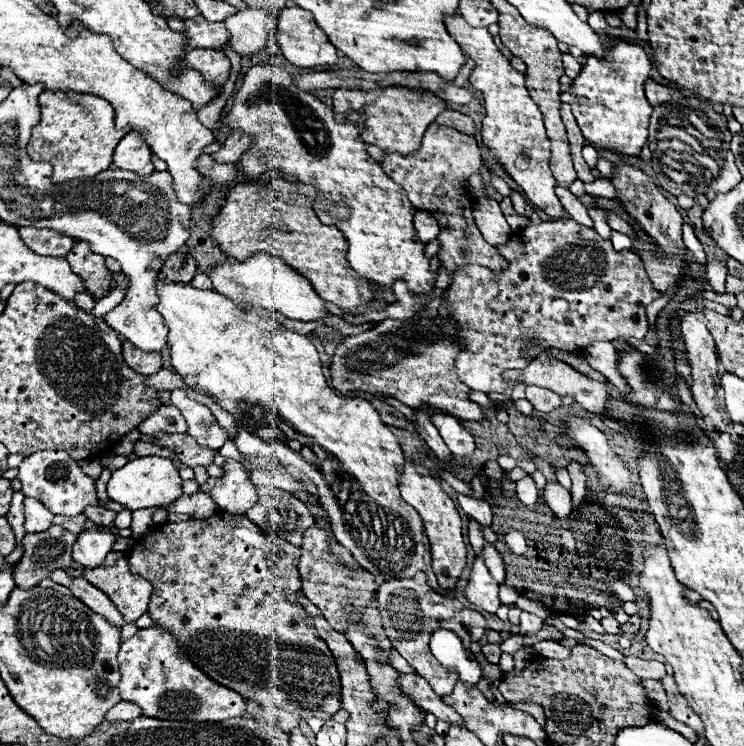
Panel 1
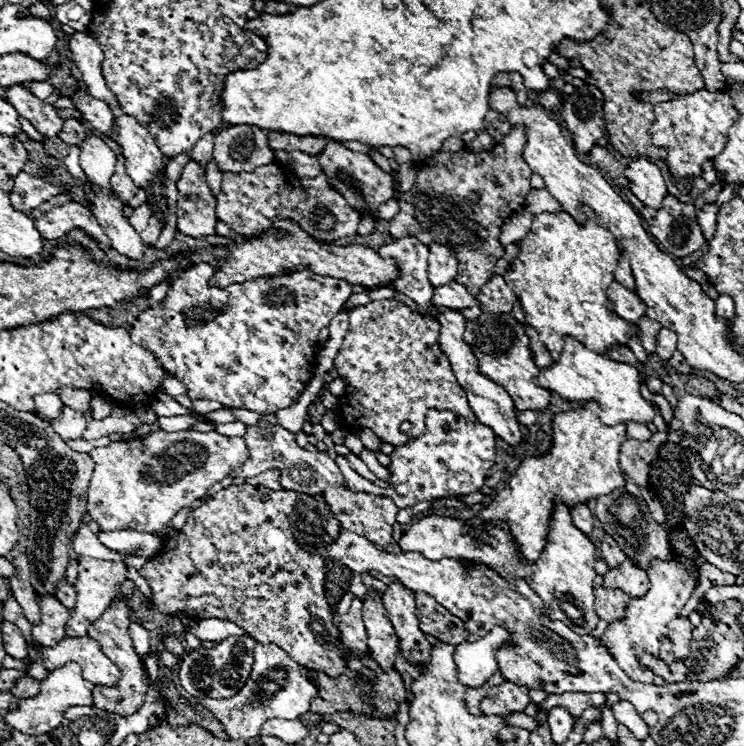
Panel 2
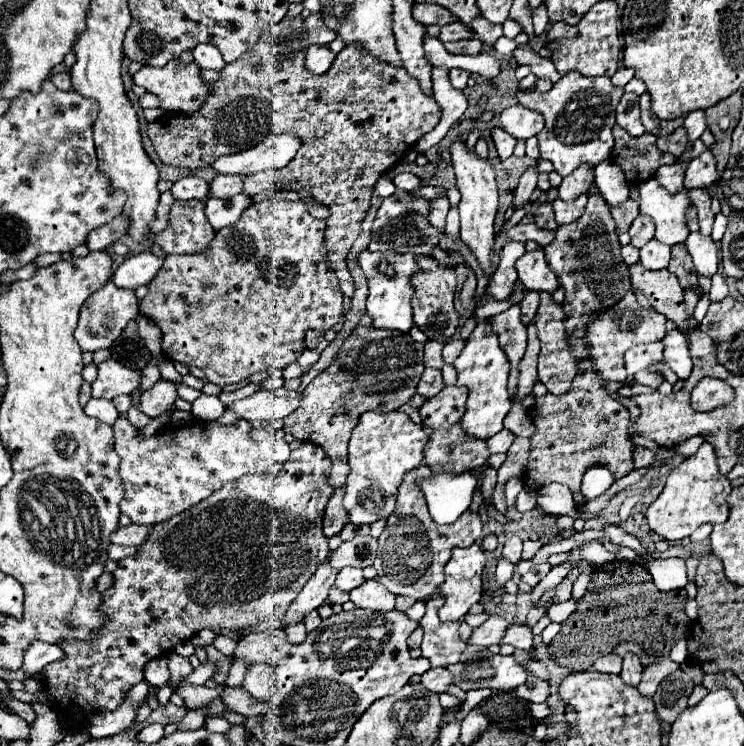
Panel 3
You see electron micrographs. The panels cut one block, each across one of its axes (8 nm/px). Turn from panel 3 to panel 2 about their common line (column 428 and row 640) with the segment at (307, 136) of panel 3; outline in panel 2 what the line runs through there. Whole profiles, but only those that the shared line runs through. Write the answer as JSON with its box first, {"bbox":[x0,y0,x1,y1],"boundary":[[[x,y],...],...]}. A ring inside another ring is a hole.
{"bbox":[88,600,146,716],"boundary":[[[120,600],[120,602],[114,602],[106,612],[104,616],[100,618],[100,622],[94,622],[92,630],[88,630],[88,636],[94,638],[104,654],[108,654],[108,658],[112,662],[116,662],[116,666],[120,666],[122,670],[122,678],[118,682],[116,688],[104,688],[104,686],[96,686],[94,690],[94,706],[100,708],[100,710],[106,710],[106,712],[114,712],[114,714],[120,714],[120,716],[132,716],[142,704],[144,704],[144,696],[146,696],[146,680],[144,680],[144,666],[142,666],[142,660],[138,658],[138,654],[134,652],[132,648],[132,640],[128,636],[128,626],[130,626],[130,618],[128,618],[128,608],[126,604]]]}

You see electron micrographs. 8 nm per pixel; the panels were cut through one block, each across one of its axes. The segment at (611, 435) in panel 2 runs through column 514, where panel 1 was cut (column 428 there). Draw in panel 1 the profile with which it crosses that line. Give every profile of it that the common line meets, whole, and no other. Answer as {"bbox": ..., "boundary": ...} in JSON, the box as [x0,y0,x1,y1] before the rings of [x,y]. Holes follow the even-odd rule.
{"bbox":[398,460,466,590],"boundary":[[[406,460],[400,470],[398,478],[400,494],[406,504],[410,504],[422,518],[424,532],[430,540],[430,550],[432,550],[432,568],[438,578],[438,584],[444,586],[446,590],[454,590],[458,576],[462,568],[466,566],[466,546],[462,540],[462,520],[460,514],[452,502],[452,498],[442,490],[440,482],[430,476],[430,470]]]}

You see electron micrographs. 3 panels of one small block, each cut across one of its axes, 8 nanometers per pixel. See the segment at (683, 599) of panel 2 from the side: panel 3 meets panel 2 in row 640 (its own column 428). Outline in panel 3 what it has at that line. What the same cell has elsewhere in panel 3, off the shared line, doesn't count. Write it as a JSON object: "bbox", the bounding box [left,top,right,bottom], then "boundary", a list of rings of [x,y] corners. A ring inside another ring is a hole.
{"bbox":[420,590,466,666],"boundary":[[[436,590],[430,600],[426,600],[426,614],[420,620],[424,630],[422,656],[430,660],[432,666],[450,666],[460,660],[460,654],[466,650],[466,644],[458,636],[460,622],[440,622],[438,608],[444,604],[444,594]]]}

